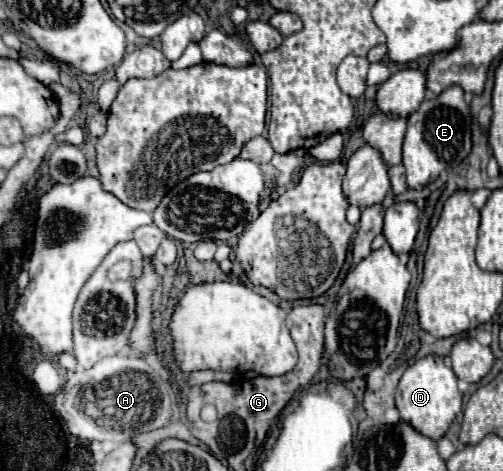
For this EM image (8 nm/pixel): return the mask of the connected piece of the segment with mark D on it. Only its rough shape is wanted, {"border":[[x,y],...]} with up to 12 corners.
{"border":[[441,356],[403,372],[401,420],[439,440],[463,394]]}

